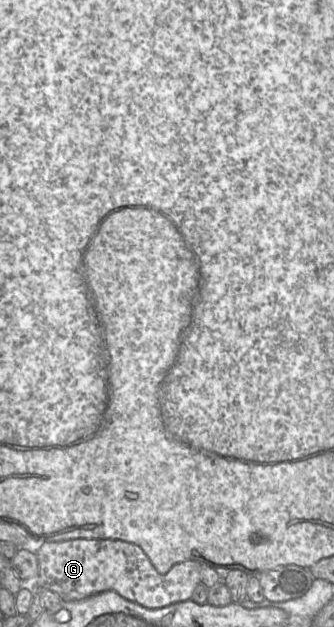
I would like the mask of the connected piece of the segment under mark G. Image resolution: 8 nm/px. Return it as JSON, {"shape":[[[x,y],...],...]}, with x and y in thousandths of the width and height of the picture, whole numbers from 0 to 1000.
{"shape":[[[216,860],[117,866],[102,874],[117,912],[87,933],[105,939],[147,939],[192,960],[237,959],[335,941],[440,971],[482,971],[572,957],[584,938],[602,930],[605,898],[563,893],[482,917],[413,869],[365,861]]]}

